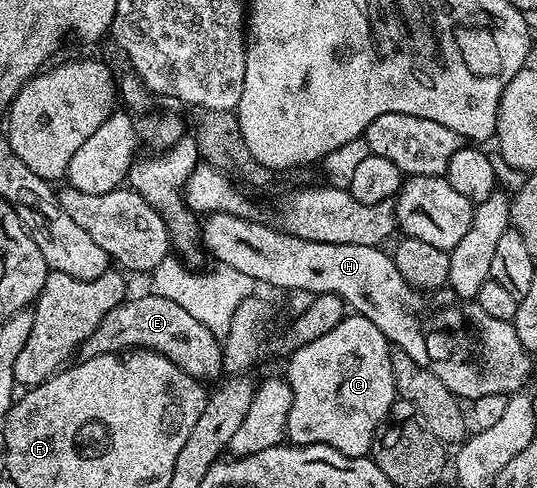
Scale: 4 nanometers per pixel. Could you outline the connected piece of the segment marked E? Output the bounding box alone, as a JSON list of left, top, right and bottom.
[78,292,226,380]

